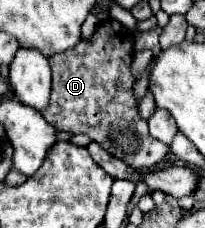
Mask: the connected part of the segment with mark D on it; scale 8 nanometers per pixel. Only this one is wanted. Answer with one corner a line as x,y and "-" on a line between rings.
104,19
90,39
82,39
72,51
48,59
52,67
52,95
42,115
58,131
84,133
112,157
140,171
162,161
170,149
150,137
148,123
138,115
138,103
132,95
132,57
132,33
118,21

